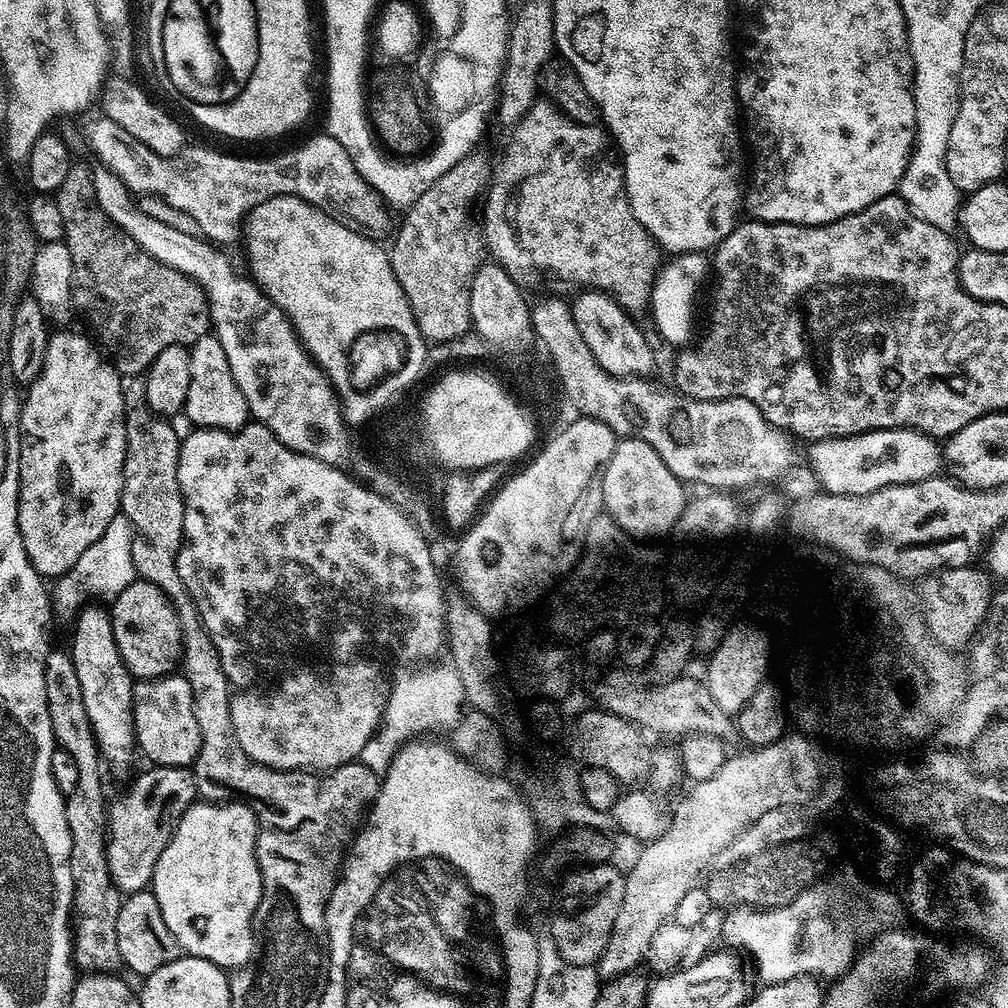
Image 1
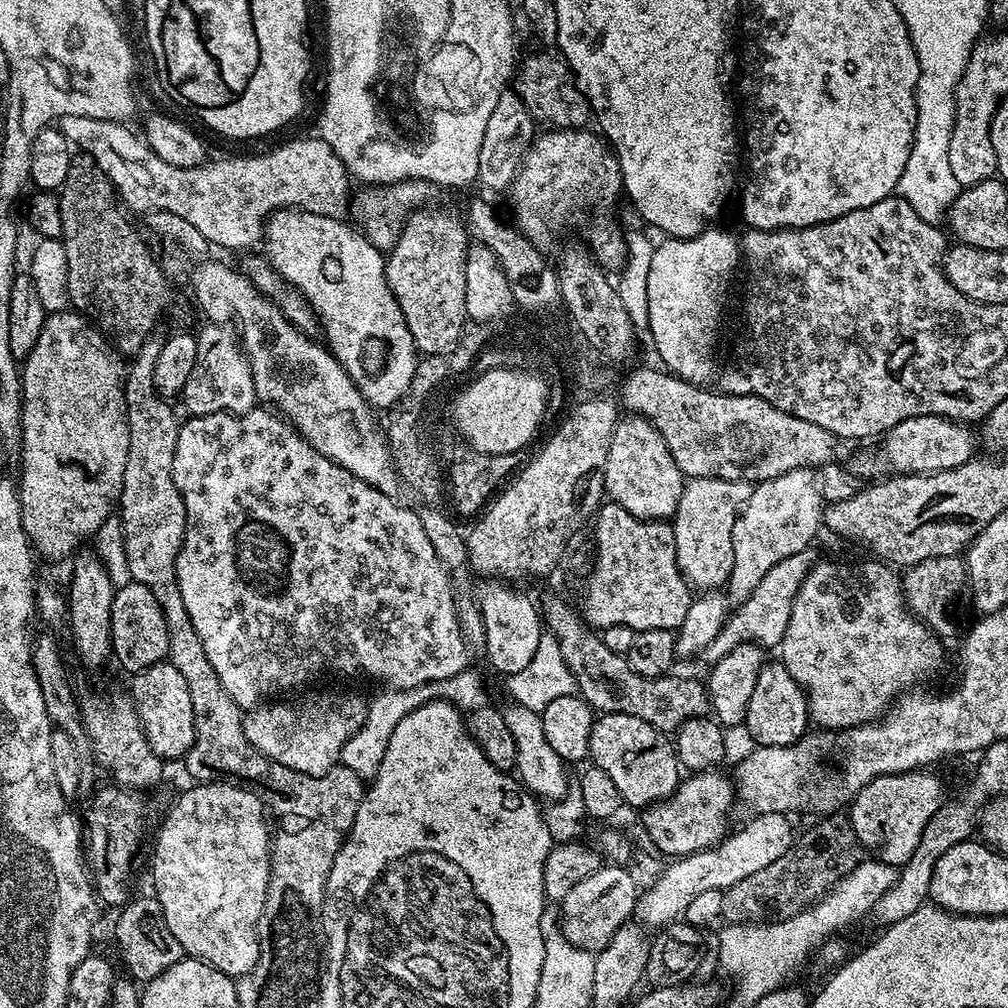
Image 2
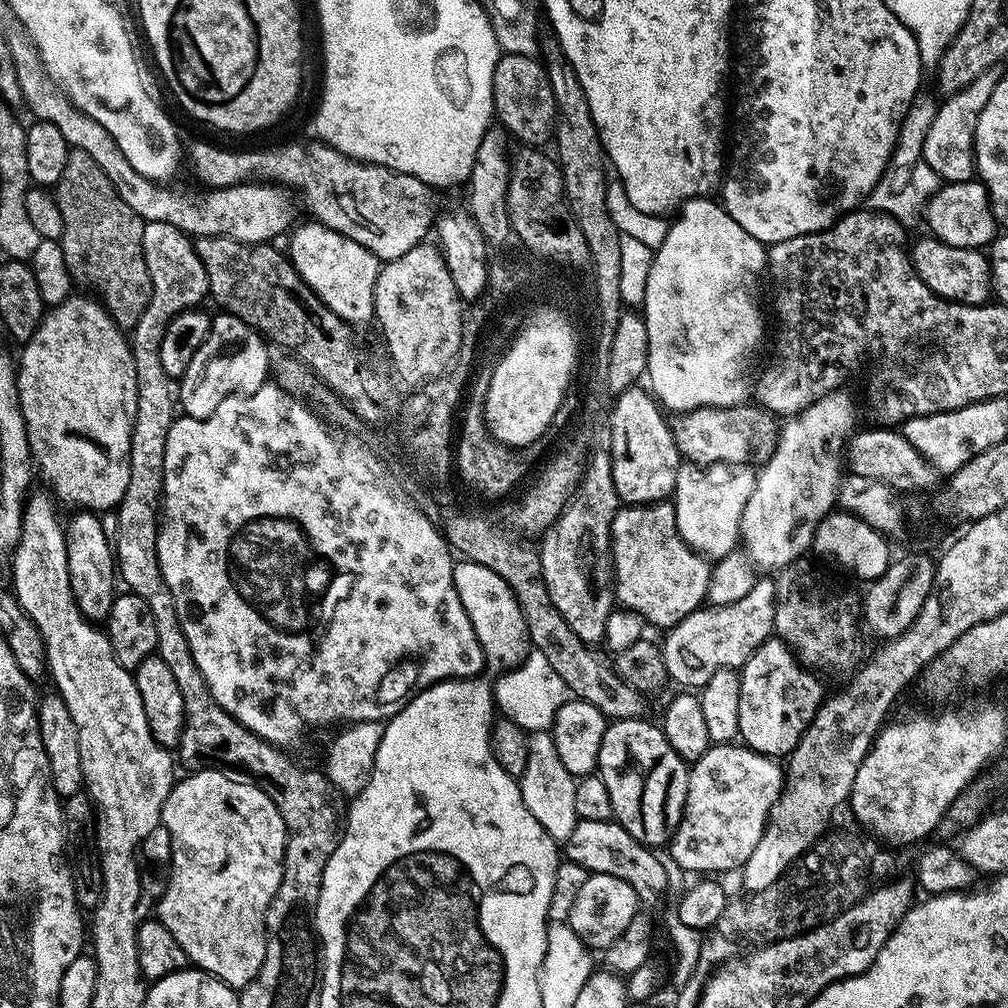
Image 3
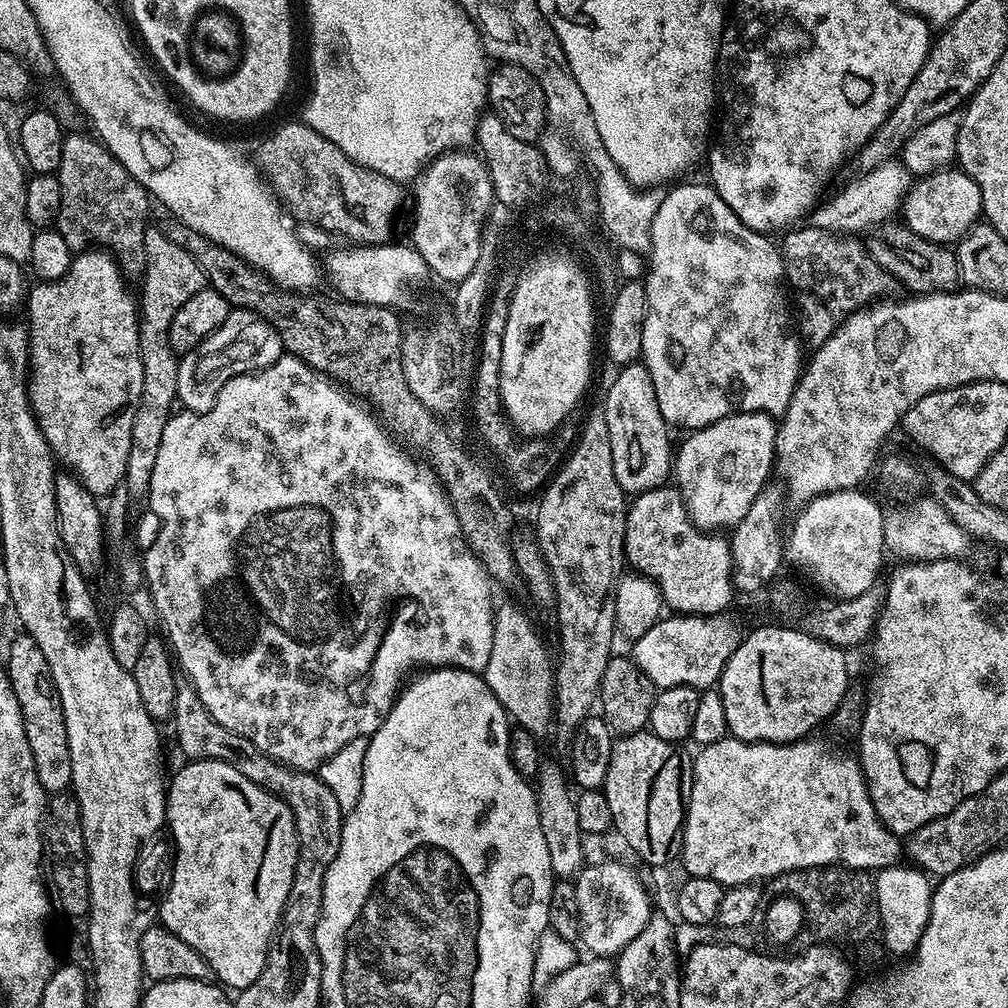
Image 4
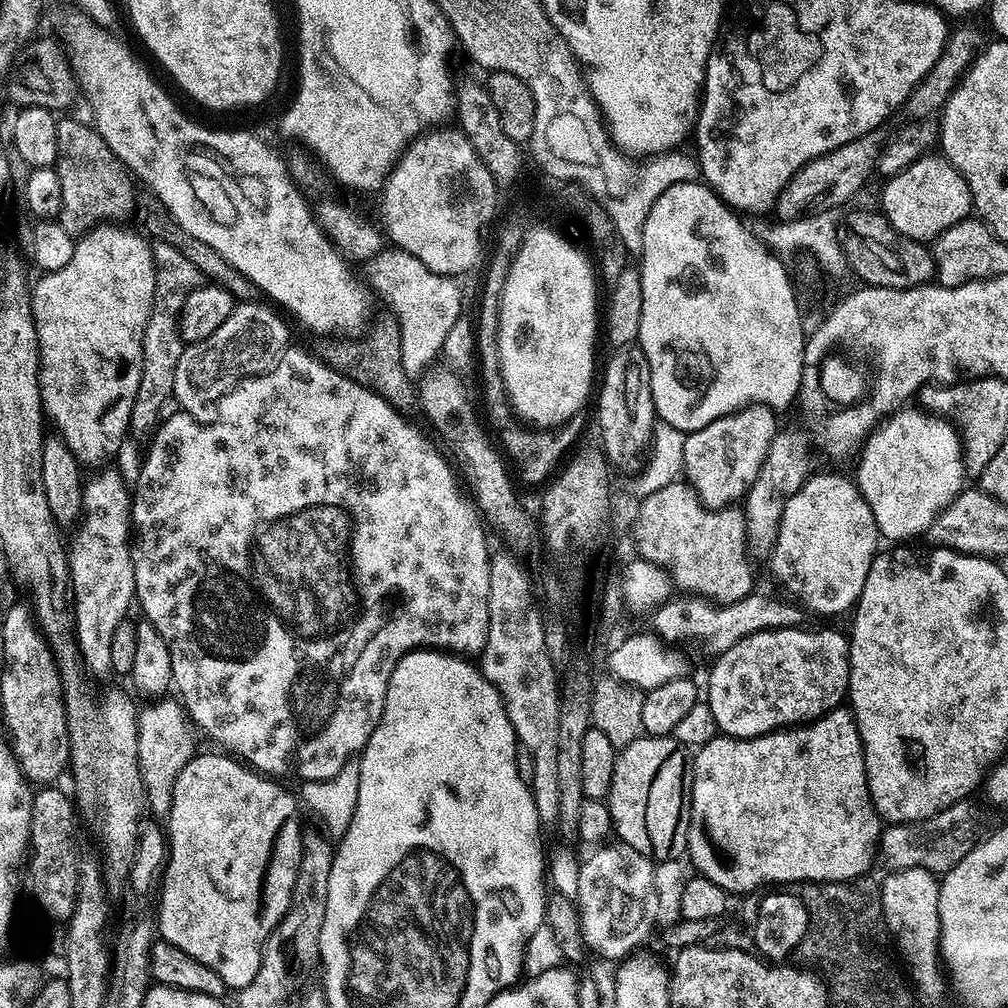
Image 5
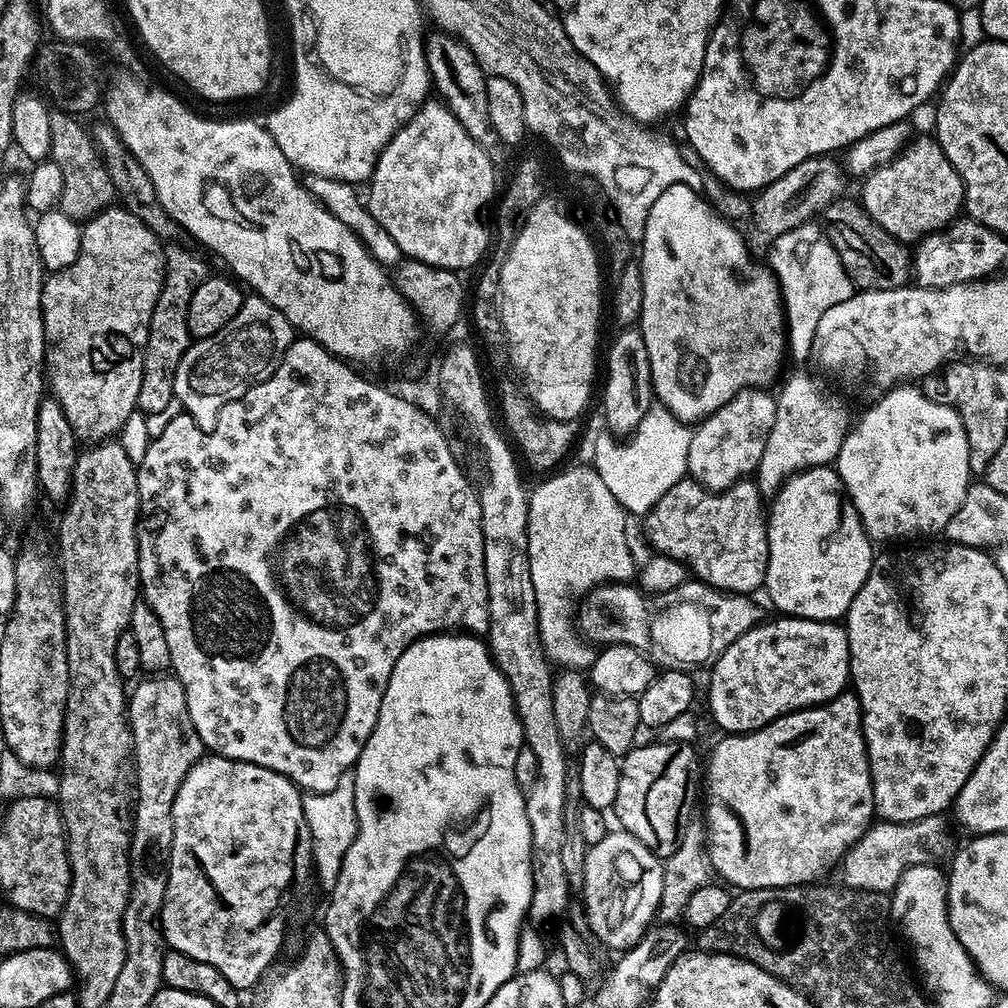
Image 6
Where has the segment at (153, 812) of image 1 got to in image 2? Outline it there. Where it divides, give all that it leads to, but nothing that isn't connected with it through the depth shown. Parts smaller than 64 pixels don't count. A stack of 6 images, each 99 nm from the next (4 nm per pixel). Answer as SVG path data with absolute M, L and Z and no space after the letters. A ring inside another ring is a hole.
M112 788L91 793L92 801L84 816L82 812L82 828L86 833L86 868L90 873L97 901L101 905L109 904L116 910L130 899L128 879L132 876L132 863L136 860L136 823L147 814L148 804L139 800L135 791Z

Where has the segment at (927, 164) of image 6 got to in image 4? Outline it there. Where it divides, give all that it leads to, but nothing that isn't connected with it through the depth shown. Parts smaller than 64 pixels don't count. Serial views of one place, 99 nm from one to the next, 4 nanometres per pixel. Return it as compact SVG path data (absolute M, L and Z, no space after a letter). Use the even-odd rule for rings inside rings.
M962 170L952 171L930 172L927 176L919 177L902 201L902 220L906 227L922 238L945 246L963 240L982 216L982 194L974 178Z

